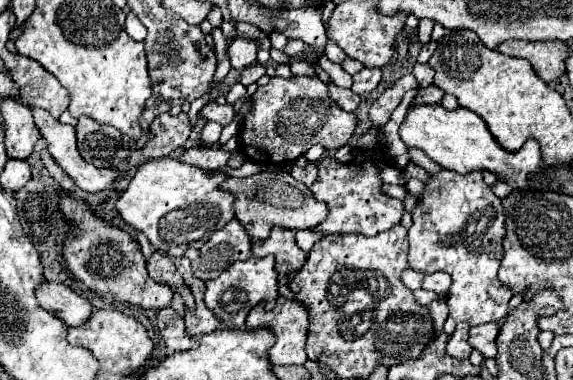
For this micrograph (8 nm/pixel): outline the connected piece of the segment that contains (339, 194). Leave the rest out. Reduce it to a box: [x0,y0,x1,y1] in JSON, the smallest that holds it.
[310,145,404,235]

